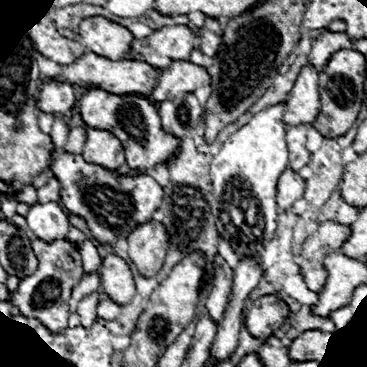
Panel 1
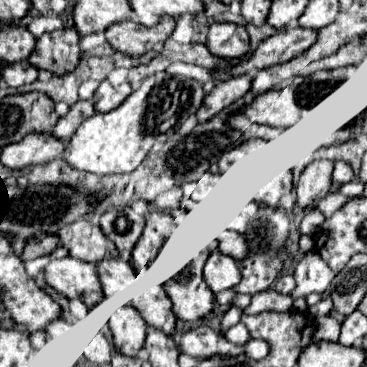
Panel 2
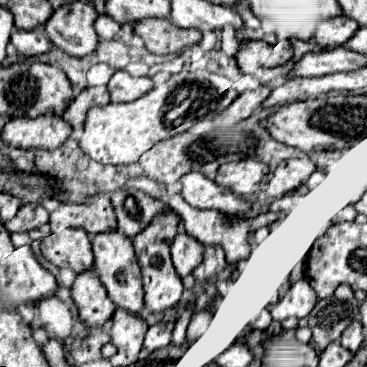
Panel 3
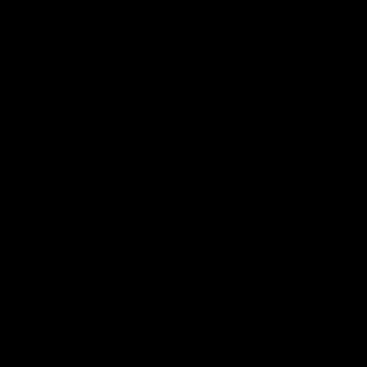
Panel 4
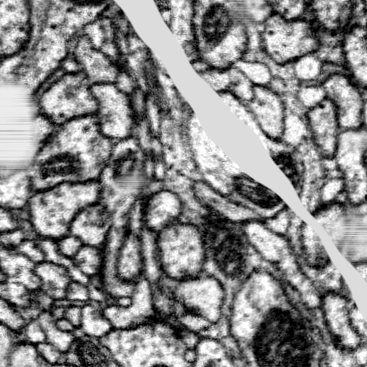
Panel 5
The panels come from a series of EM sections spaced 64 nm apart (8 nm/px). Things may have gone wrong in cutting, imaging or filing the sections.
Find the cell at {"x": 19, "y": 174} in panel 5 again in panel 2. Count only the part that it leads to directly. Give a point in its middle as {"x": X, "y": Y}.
{"x": 160, "y": 347}

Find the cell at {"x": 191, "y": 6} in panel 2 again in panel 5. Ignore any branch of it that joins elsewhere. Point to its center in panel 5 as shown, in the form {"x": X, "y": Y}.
{"x": 352, "y": 146}

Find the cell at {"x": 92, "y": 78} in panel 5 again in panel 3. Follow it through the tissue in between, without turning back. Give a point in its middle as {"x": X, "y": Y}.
{"x": 31, "y": 217}

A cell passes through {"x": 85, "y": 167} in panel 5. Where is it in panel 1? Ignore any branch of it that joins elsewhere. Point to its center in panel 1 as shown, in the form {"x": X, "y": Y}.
{"x": 124, "y": 76}

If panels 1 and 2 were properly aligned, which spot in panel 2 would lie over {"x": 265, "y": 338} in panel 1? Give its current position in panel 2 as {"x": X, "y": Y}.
{"x": 242, "y": 23}

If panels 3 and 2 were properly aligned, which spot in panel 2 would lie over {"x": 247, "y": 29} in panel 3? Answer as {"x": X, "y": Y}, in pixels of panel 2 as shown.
{"x": 217, "y": 17}

